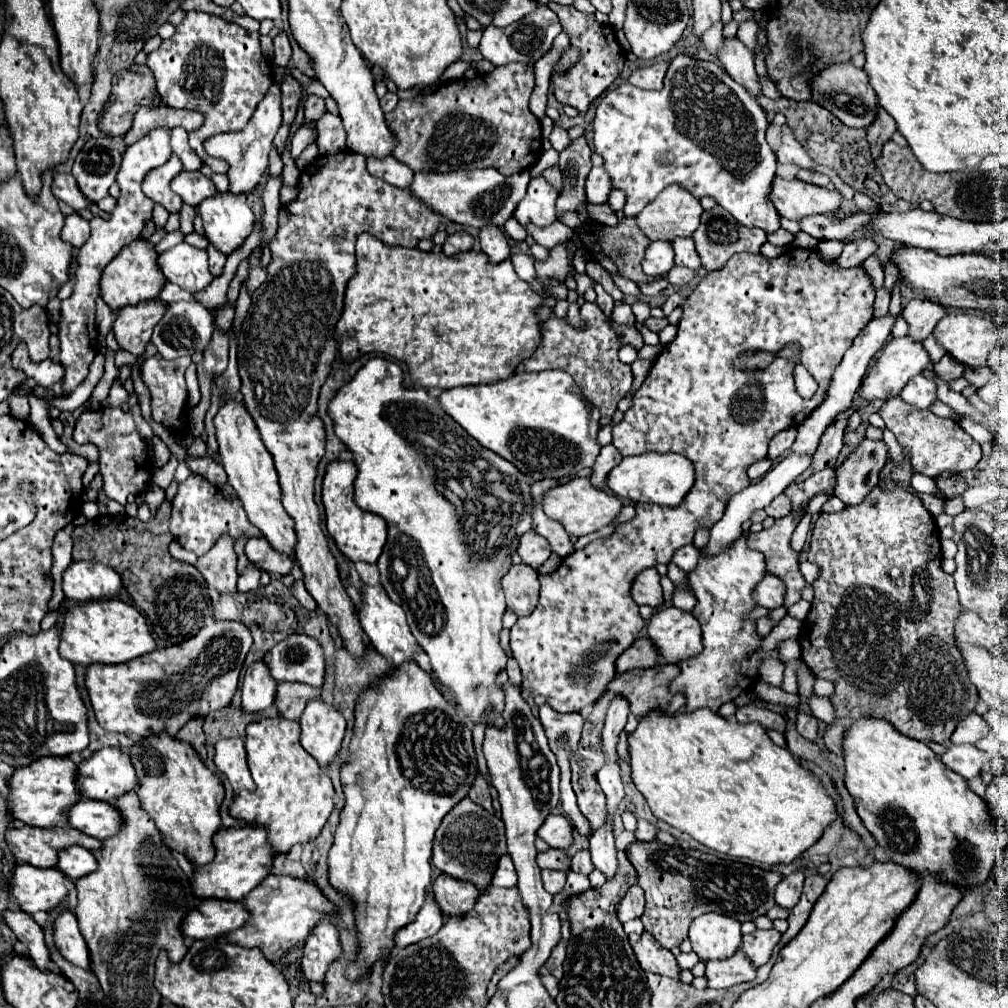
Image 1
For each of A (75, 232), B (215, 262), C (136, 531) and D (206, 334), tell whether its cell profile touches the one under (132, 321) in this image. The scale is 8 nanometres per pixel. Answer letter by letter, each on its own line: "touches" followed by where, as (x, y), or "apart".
A: apart
B: apart
C: apart
D: touches (158, 322)

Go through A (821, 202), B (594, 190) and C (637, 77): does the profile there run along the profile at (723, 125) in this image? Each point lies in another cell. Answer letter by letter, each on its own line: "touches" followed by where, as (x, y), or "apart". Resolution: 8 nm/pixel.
A: touches (770, 198)
B: touches (608, 176)
C: touches (651, 90)

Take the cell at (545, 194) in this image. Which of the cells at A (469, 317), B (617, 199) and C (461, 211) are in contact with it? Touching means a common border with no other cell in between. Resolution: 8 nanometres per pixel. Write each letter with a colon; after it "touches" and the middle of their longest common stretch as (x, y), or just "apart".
A: apart
B: apart
C: touches (522, 198)

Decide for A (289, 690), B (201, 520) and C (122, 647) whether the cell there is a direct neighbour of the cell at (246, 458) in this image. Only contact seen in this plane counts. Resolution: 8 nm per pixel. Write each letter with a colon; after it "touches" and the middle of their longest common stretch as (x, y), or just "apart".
A: apart
B: touches (248, 518)
C: apart

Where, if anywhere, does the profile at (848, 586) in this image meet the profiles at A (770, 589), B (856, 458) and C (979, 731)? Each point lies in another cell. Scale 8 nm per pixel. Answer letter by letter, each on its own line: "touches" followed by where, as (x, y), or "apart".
A: apart
B: touches (872, 488)
C: touches (958, 724)

